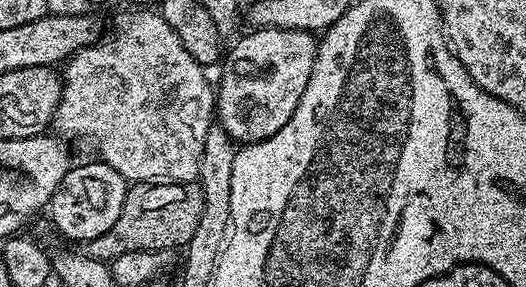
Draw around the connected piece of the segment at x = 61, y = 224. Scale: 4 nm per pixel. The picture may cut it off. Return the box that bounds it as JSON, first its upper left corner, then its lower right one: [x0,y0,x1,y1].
[49,163,128,242]

